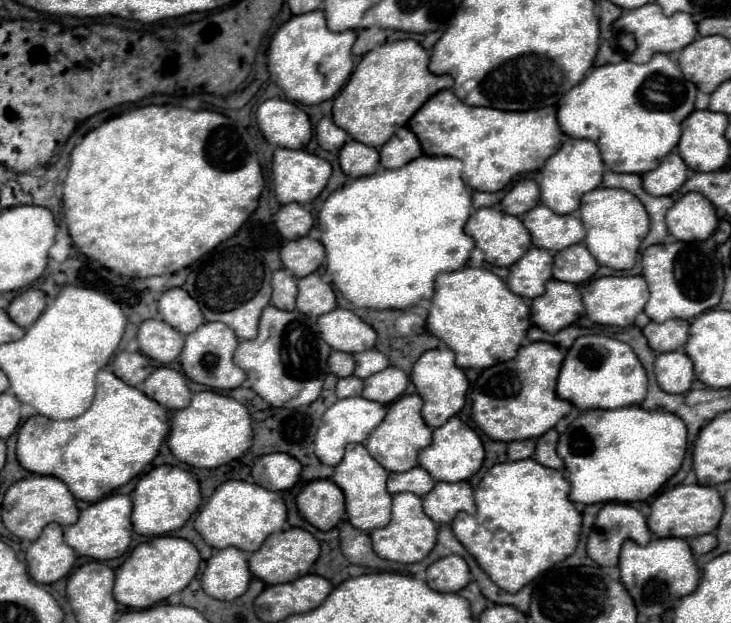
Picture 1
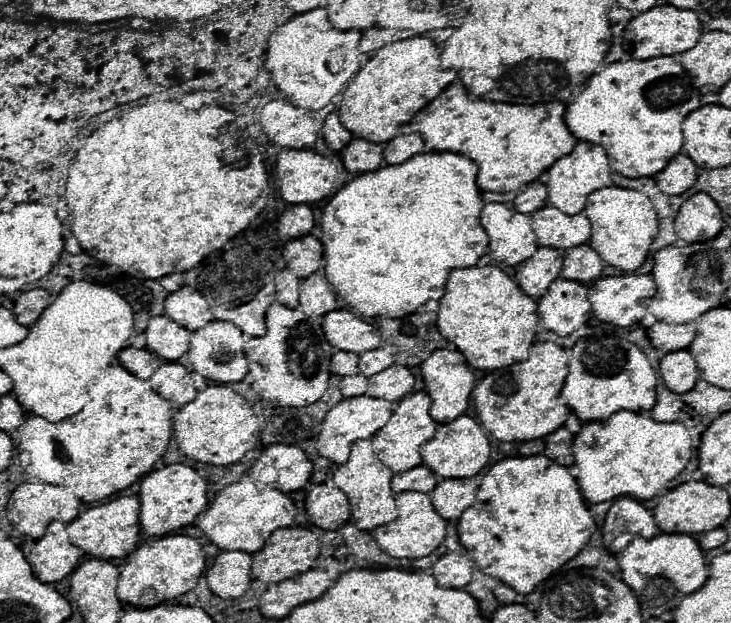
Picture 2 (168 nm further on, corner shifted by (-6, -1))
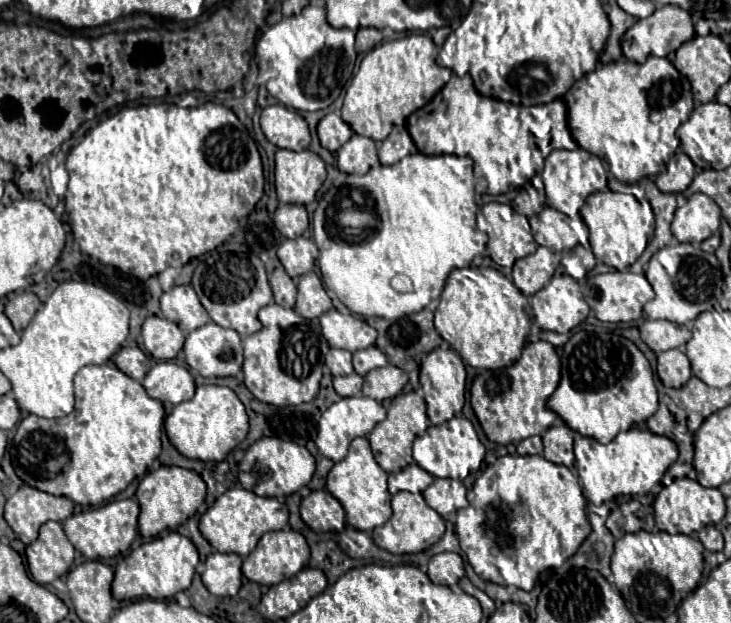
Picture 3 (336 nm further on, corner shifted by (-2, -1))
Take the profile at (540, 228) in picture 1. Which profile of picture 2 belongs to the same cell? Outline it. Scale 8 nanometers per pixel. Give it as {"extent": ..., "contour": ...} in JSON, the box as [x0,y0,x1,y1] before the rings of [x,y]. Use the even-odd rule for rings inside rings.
{"extent":[532,206,592,250],"contour":[[[544,206],[532,214],[532,228],[542,246],[568,250],[589,241],[592,228],[583,214],[566,216],[554,206]]]}

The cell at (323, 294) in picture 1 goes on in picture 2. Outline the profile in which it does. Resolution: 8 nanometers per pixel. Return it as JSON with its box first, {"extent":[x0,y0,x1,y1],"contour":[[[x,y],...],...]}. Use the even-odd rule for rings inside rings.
{"extent":[300,274,336,318],"contour":[[[310,274],[302,280],[300,310],[310,318],[322,318],[330,310],[336,310],[336,294],[322,276]]]}

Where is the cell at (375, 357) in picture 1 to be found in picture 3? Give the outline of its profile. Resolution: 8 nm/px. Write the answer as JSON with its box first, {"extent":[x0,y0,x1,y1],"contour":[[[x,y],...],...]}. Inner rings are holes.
{"extent":[354,346,388,376],"contour":[[[376,346],[354,352],[354,370],[360,376],[366,376],[366,372],[380,368],[380,366],[386,366],[386,364],[388,364],[386,356]]]}

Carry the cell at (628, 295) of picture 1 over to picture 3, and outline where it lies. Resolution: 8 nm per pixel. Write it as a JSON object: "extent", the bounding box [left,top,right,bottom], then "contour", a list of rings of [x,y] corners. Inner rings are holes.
{"extent":[584,272,654,322],"contour":[[[608,272],[586,278],[584,300],[594,310],[596,318],[602,322],[632,322],[642,316],[642,308],[648,300],[654,298],[654,290],[644,274],[634,272]]]}

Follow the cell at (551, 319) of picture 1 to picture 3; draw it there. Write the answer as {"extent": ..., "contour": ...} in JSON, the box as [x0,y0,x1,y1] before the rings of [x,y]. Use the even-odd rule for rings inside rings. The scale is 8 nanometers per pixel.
{"extent":[530,274,590,334],"contour":[[[568,274],[554,276],[546,288],[532,296],[530,304],[536,324],[560,334],[568,334],[590,312],[578,282]]]}

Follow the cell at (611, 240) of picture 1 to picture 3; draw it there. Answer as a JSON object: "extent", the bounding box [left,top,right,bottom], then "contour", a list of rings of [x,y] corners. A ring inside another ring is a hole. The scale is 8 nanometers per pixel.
{"extent":[580,190,654,270],"contour":[[[612,190],[590,194],[580,208],[580,216],[590,230],[590,246],[596,260],[614,266],[616,270],[626,270],[640,258],[654,230],[654,213],[645,198],[639,201],[632,194]]]}

